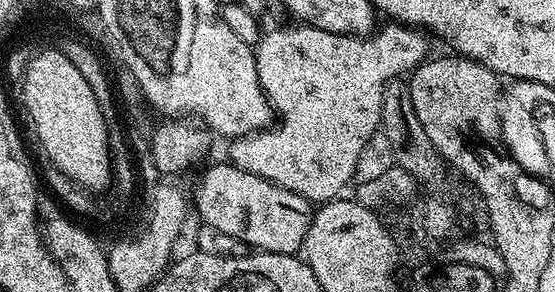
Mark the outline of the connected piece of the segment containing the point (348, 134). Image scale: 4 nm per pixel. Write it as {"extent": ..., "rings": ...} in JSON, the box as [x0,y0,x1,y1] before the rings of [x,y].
{"extent":[228,23,428,203],"rings":[[[301,23],[289,24],[284,26],[283,29],[274,29],[271,33],[268,33],[268,31],[263,32],[261,34],[261,41],[254,49],[256,75],[260,79],[260,87],[264,91],[264,95],[270,100],[270,108],[276,114],[276,123],[271,124],[265,129],[259,129],[256,133],[250,133],[247,137],[233,138],[229,142],[230,157],[228,157],[228,161],[229,164],[234,165],[237,169],[243,169],[252,175],[258,175],[264,179],[268,179],[273,185],[279,185],[288,191],[296,191],[296,195],[300,195],[312,203],[325,203],[335,200],[341,194],[338,192],[346,184],[349,186],[355,180],[354,172],[358,169],[358,160],[361,159],[362,152],[366,149],[366,144],[373,139],[374,132],[376,134],[379,132],[382,123],[381,96],[384,95],[384,89],[387,83],[394,78],[401,78],[403,75],[409,74],[411,71],[417,69],[423,61],[427,60],[426,40],[428,40],[428,37],[425,32],[401,23],[386,23],[390,25],[384,26],[382,30],[379,28],[369,35],[329,33],[328,31],[320,31],[311,25],[303,25]]]}

